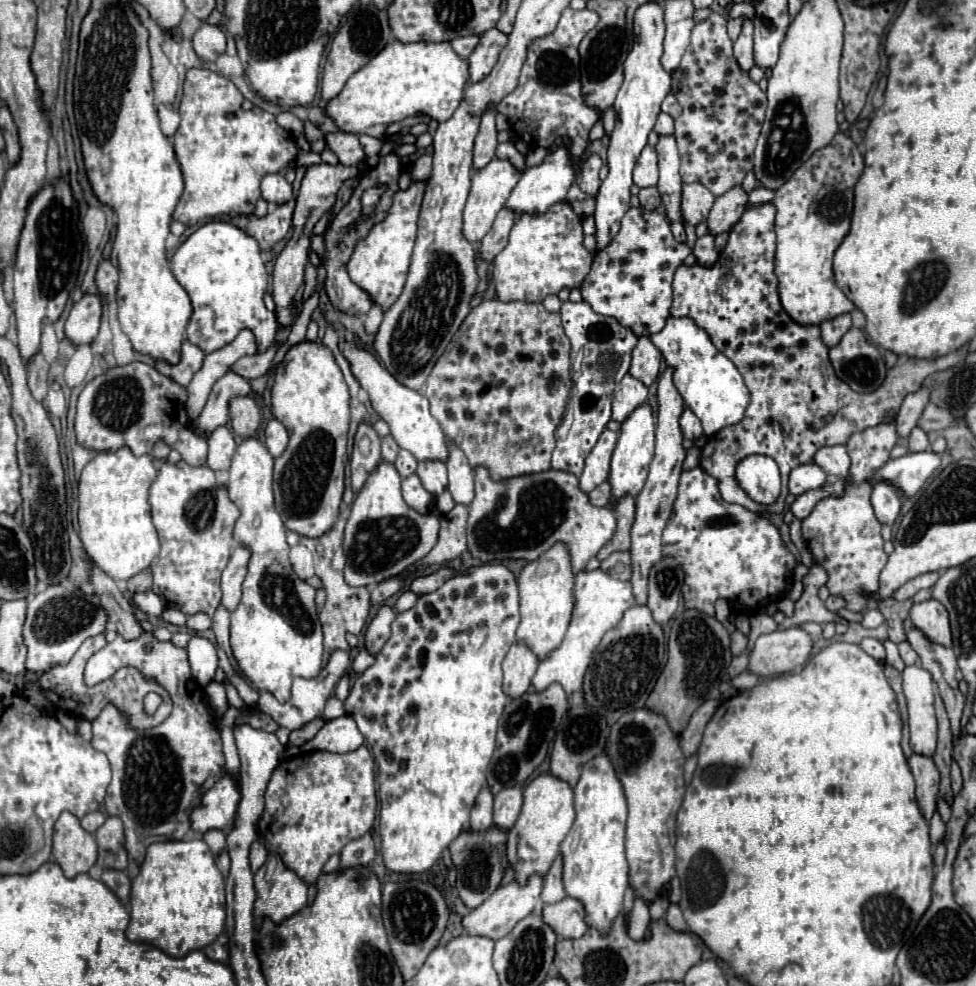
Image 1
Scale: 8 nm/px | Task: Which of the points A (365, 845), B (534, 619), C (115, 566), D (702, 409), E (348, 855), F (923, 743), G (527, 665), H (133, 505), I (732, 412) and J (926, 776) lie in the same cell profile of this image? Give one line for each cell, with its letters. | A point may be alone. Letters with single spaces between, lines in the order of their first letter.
A E
B
C H
D I
F
G
J

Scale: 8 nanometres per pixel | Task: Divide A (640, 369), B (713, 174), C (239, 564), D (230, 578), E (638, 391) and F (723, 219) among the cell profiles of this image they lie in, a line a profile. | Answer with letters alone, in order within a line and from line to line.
A
B
C D
E
F

